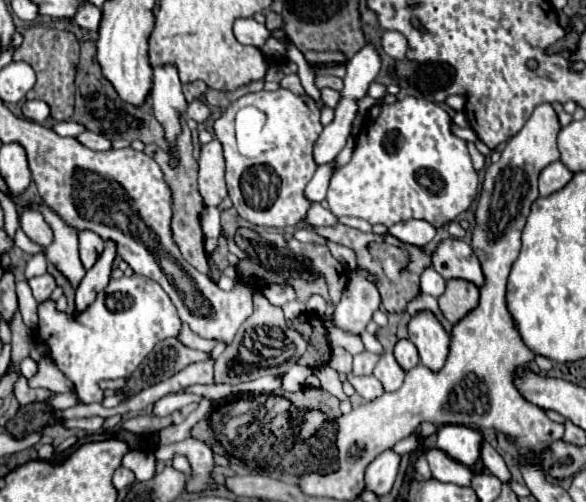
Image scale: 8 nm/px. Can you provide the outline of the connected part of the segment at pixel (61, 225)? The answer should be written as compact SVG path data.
M30 203L26 209L34 209L44 215L44 221L50 225L54 233L52 243L46 247L46 257L70 279L74 287L78 287L78 283L86 273L78 257L78 231L72 231L72 227L68 227L68 223L60 219L60 215L56 215L54 211L48 211L44 203Z

